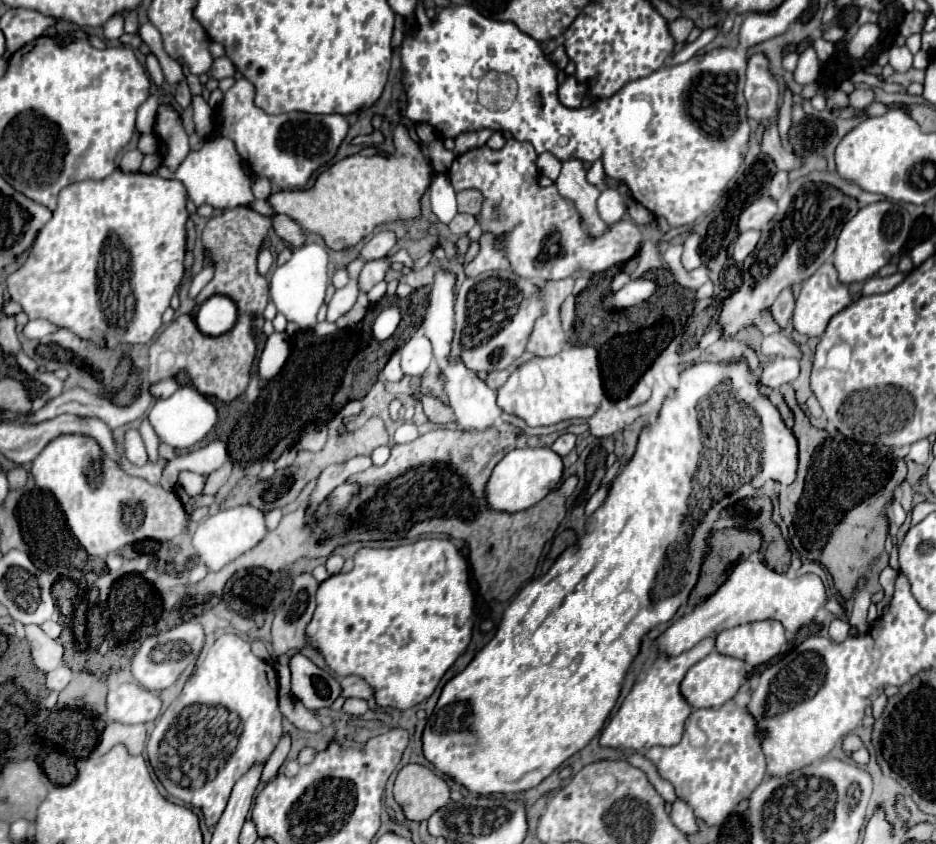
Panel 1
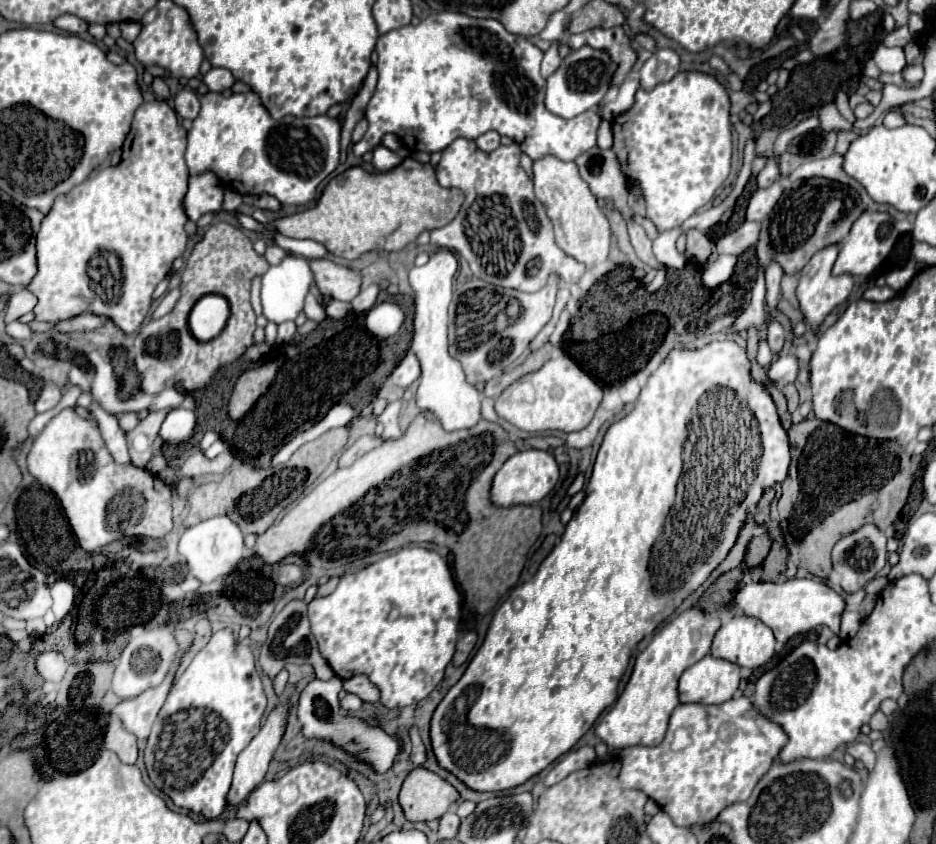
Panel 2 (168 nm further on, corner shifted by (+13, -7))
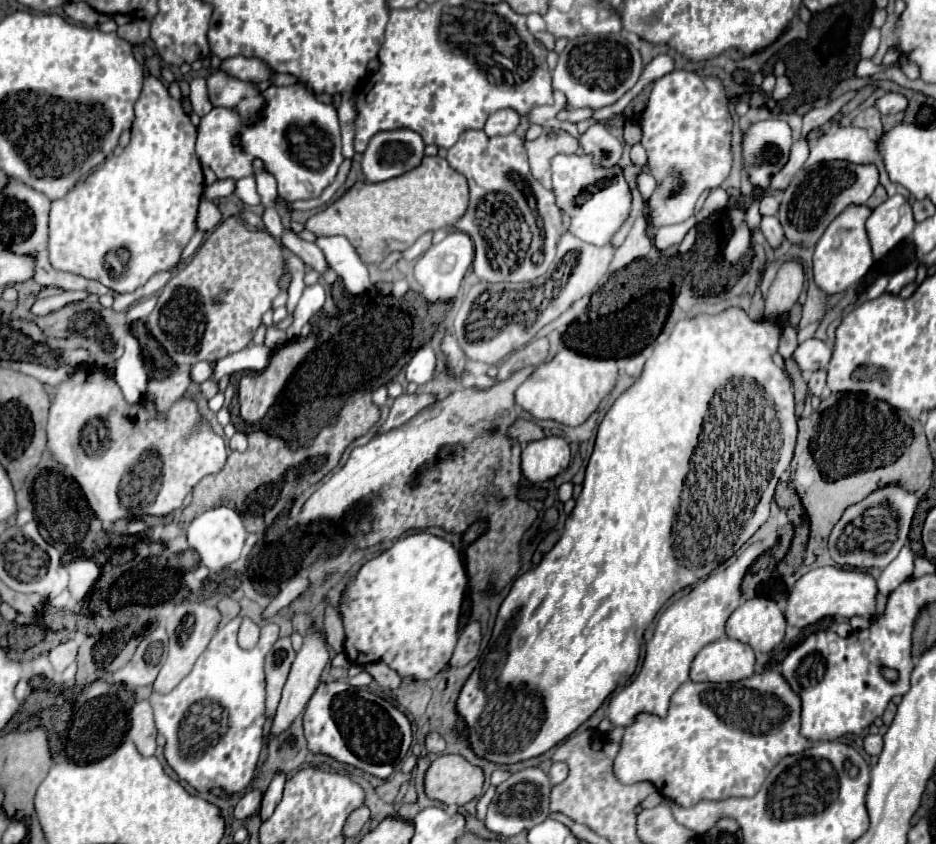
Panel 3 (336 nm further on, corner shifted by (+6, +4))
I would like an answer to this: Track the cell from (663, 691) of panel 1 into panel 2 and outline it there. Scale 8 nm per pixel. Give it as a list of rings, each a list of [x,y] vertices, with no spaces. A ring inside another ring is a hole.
[[[690,607],[666,623],[650,645],[636,657],[634,671],[628,685],[618,697],[616,705],[602,717],[596,727],[596,735],[610,749],[624,749],[630,745],[658,745],[664,739],[670,713],[678,701],[678,679],[680,675],[710,653],[714,633],[720,627],[720,619],[708,617],[702,607]]]

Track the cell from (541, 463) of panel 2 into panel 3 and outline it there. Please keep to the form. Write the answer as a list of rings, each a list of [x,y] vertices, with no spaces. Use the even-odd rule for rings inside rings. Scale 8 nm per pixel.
[[[549,436],[529,442],[521,452],[521,474],[529,482],[545,482],[561,474],[571,460],[571,450],[565,438]]]

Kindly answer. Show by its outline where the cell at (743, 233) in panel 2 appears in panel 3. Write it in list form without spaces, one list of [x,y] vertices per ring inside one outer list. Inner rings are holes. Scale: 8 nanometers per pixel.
[[[765,196],[765,198],[761,200],[761,206],[759,206],[761,216],[775,216],[777,210],[779,210],[779,202],[777,202],[775,196]]]

